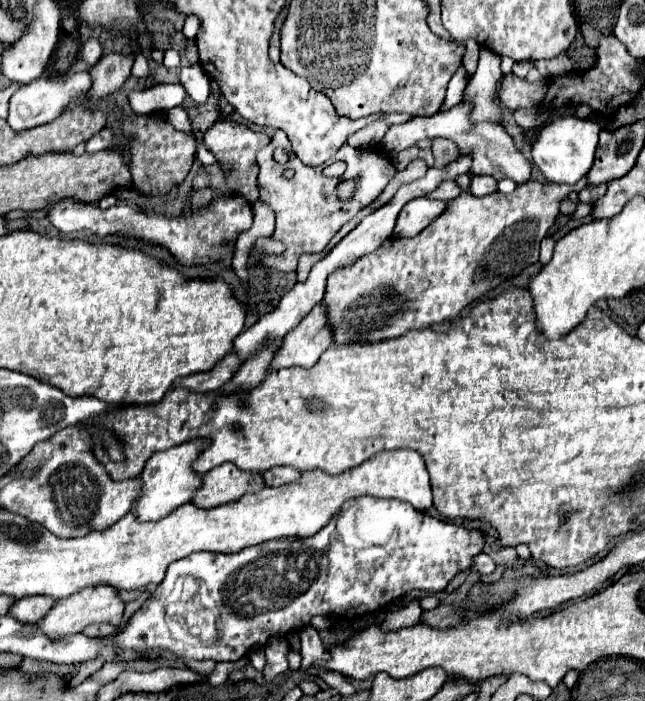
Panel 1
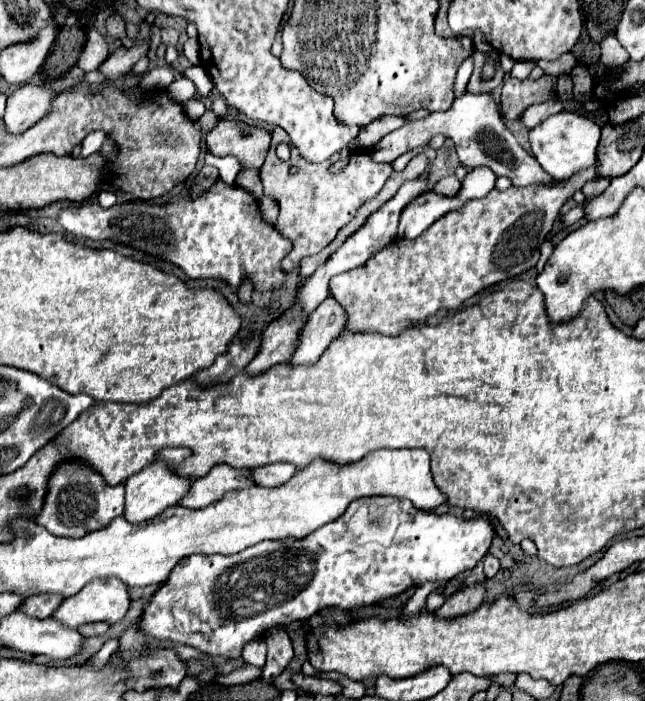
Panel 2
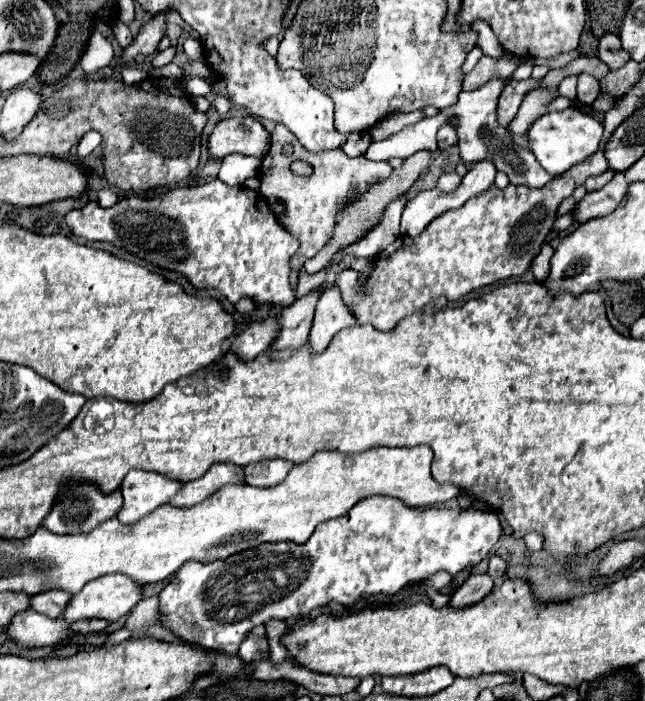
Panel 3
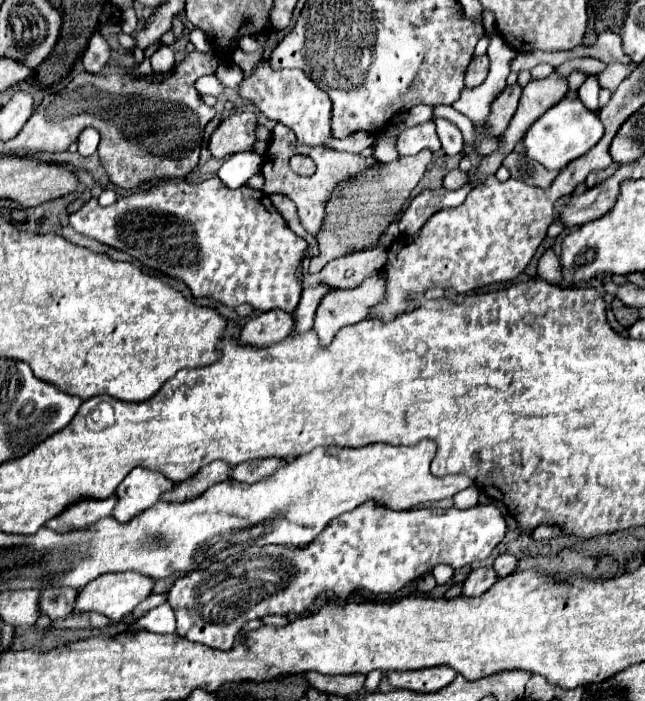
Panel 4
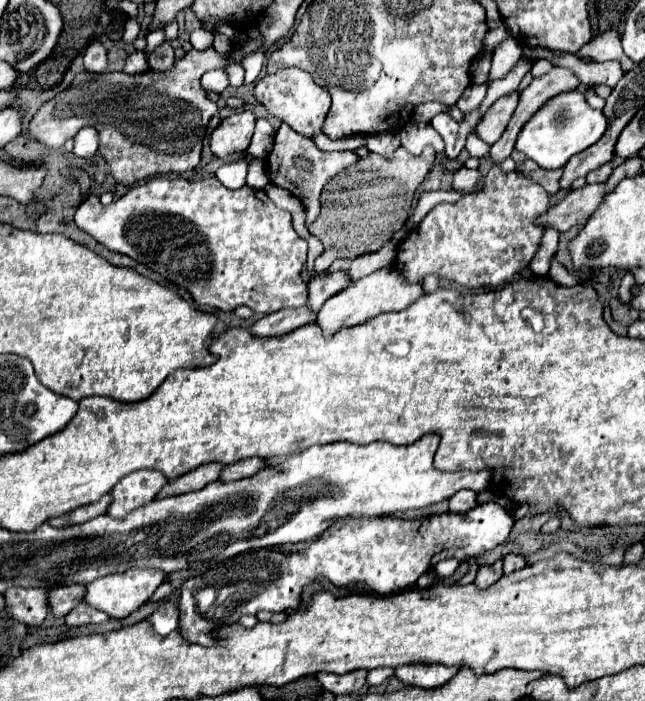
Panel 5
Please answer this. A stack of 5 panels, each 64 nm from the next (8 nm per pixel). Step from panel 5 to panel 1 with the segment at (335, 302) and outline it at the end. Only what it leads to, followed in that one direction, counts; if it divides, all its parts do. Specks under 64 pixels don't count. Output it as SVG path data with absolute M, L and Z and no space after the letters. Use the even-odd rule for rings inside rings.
M320 304L284 336L282 348L276 352L270 370L302 366L312 368L322 352L332 344L332 326L328 324L328 312Z

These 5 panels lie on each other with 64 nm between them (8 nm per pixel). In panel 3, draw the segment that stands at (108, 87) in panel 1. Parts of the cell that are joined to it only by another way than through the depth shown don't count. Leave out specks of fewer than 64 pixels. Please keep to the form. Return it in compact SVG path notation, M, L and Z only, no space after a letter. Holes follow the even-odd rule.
M158 12L156 16L152 16L152 20L148 24L142 26L138 36L124 50L124 54L122 54L124 60L132 60L136 54L150 56L150 54L154 54L158 50L158 44L162 40L162 36L166 34L166 14L168 12Z

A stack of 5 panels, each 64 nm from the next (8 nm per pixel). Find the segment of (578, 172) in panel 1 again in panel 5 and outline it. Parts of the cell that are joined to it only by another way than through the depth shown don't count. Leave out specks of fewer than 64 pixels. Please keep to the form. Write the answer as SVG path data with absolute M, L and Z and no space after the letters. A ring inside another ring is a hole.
M578 90L572 92L562 92L560 96L554 96L524 124L516 138L514 150L526 154L526 158L534 160L540 168L562 168L574 154L586 150L594 142L602 138L606 130L606 116L602 110L594 110L588 102L586 96Z

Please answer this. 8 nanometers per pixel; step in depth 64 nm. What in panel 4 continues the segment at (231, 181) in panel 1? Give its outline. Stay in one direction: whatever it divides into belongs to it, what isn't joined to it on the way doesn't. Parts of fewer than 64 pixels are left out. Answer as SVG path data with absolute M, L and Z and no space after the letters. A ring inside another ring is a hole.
M240 112L222 120L210 136L210 152L214 158L226 158L234 152L248 152L256 138L256 114Z

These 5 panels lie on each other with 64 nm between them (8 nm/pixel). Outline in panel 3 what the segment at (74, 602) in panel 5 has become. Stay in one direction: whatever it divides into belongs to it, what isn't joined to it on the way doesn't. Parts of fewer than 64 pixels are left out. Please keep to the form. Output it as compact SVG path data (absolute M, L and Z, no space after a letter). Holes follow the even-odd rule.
M48 590L48 592L32 596L32 610L36 610L38 614L44 614L48 618L62 618L64 608L68 606L70 598L72 596L68 596L68 592Z

